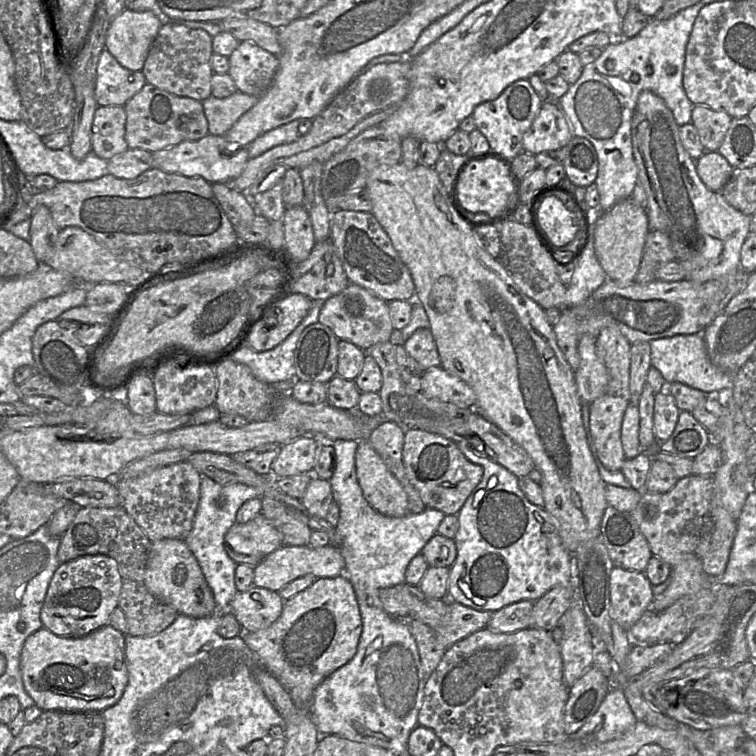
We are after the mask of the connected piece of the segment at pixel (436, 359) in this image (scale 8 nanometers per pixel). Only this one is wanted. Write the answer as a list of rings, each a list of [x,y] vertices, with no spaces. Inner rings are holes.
[[[429,328],[417,329],[404,342],[404,348],[408,355],[415,359],[424,371],[430,367],[440,366],[440,356]]]

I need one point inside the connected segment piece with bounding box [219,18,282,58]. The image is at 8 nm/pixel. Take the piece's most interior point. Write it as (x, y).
(250, 30)

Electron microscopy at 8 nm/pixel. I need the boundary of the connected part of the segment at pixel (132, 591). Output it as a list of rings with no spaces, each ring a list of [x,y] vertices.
[[[121,506],[83,507],[62,535],[58,549],[60,564],[83,555],[96,554],[116,560],[122,580],[118,607],[126,616],[127,634],[131,636],[156,635],[169,627],[179,614],[172,606],[151,594],[145,585],[145,567],[151,543],[141,527]]]

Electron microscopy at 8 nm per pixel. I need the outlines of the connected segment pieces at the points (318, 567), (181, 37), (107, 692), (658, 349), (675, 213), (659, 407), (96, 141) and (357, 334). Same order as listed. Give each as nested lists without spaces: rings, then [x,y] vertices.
[[[326,545],[313,548],[311,546],[281,546],[254,566],[253,586],[279,592],[293,580],[313,575],[315,578],[331,578],[345,573],[345,560],[338,547]]]
[[[177,24],[162,25],[142,68],[146,82],[177,96],[189,97],[200,102],[207,99],[212,95],[212,38],[202,29]]]
[[[109,624],[82,637],[61,637],[45,627],[40,628],[27,637],[21,652],[25,690],[42,710],[102,712],[119,701],[128,683],[125,636]]]
[[[702,334],[675,335],[650,341],[652,367],[656,368],[667,383],[679,382],[704,393],[729,390],[732,375],[724,373],[710,360]]]
[[[651,91],[639,94],[631,123],[633,157],[638,168],[638,181],[647,195],[646,213],[649,230],[661,231],[669,237],[676,260],[686,271],[686,279],[706,282],[718,279],[740,268],[740,251],[750,233],[751,216],[744,215],[727,203],[721,192],[708,189],[696,171],[696,161],[684,149],[679,125],[664,100]]]
[[[660,390],[654,398],[653,432],[658,441],[665,441],[676,427],[680,409],[674,397],[666,390]]]
[[[98,106],[92,123],[92,151],[109,160],[129,149],[125,139],[127,115],[124,106]]]
[[[353,283],[324,301],[318,321],[330,328],[339,340],[351,342],[362,350],[367,350],[378,343],[388,342],[394,330],[388,303]]]

